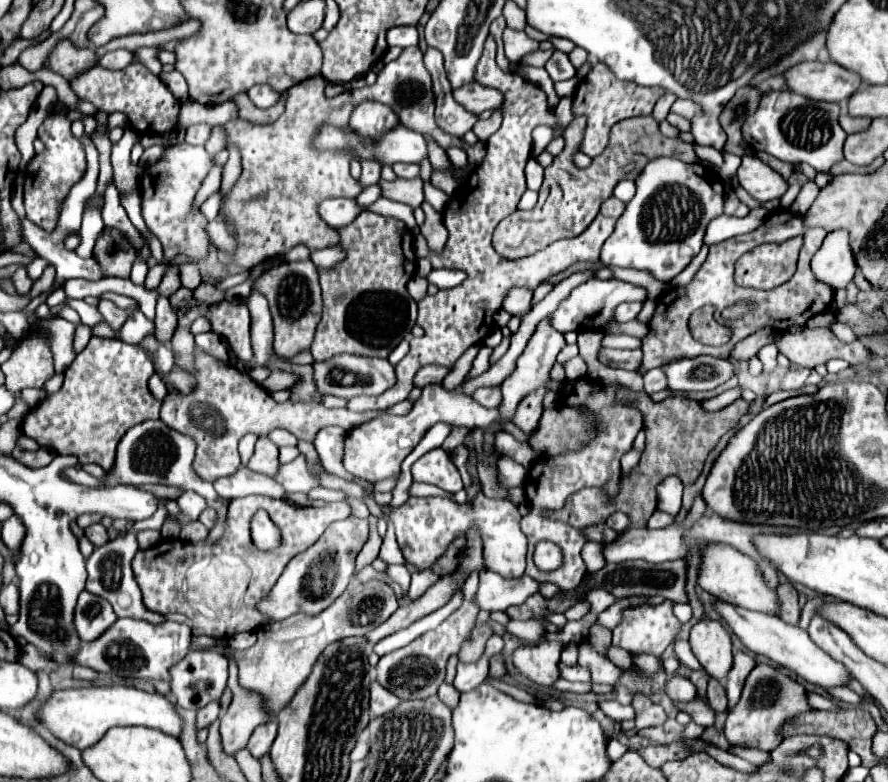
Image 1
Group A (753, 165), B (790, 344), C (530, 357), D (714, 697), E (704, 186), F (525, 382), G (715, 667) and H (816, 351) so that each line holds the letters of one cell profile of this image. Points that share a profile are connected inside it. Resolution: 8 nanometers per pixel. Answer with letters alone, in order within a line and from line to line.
A
B H
C F
D
E
G

